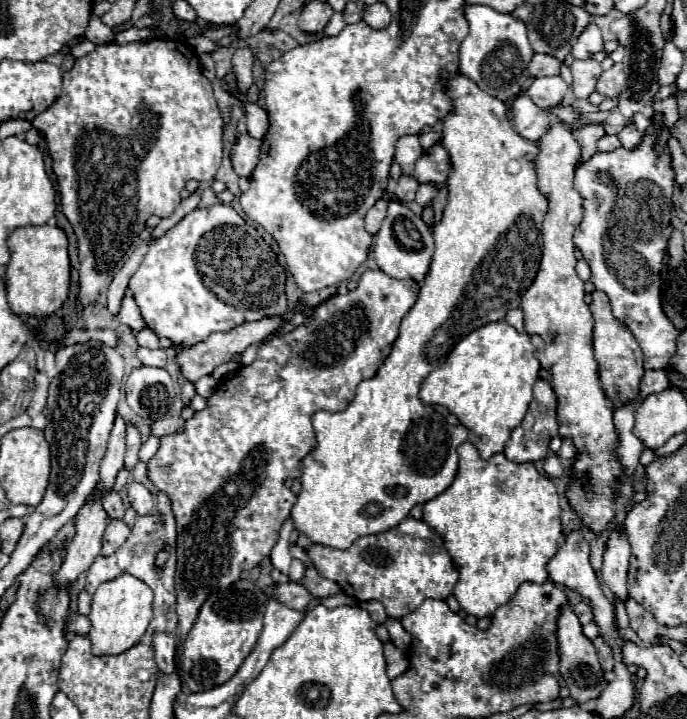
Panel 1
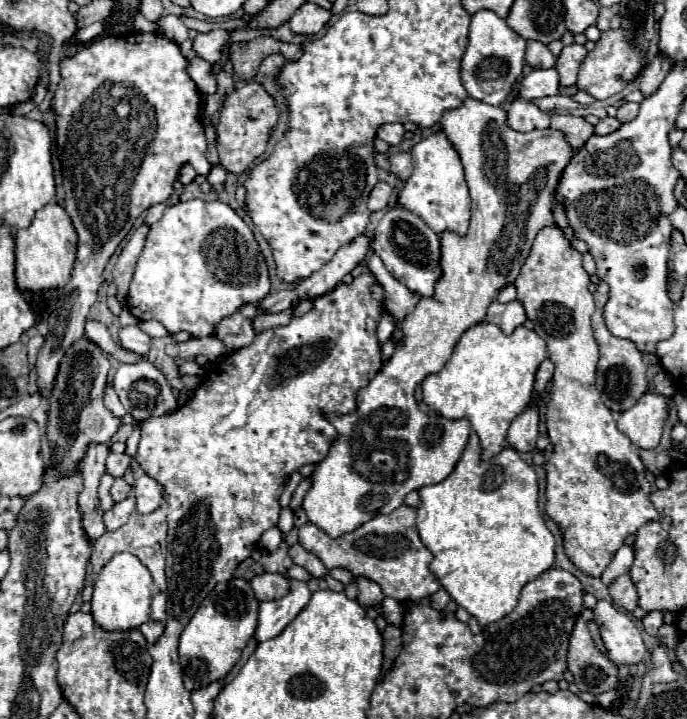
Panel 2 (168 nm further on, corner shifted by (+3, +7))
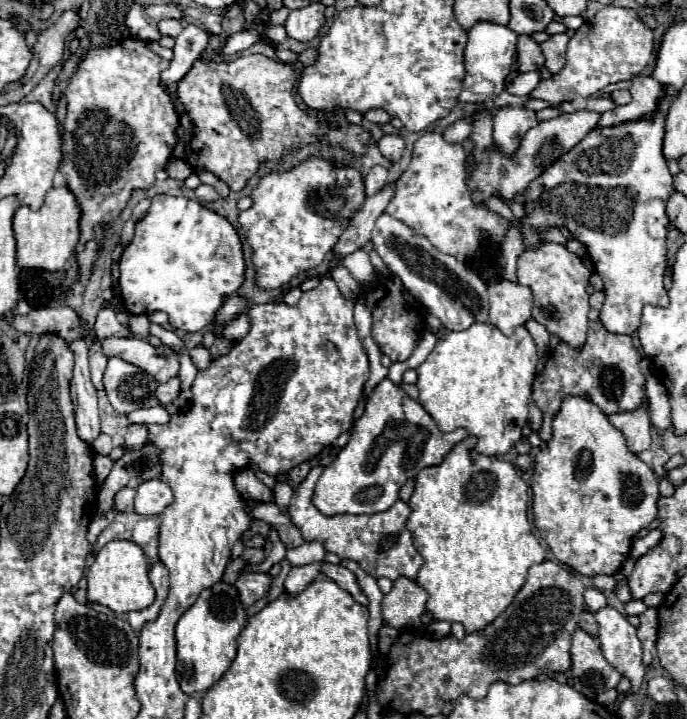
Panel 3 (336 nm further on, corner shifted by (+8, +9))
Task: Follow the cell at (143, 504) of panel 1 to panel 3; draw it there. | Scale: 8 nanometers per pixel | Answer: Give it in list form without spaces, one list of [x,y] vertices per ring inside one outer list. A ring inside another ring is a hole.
[[[145,480],[137,486],[135,512],[141,516],[161,514],[171,502],[173,502],[173,492],[161,480]]]

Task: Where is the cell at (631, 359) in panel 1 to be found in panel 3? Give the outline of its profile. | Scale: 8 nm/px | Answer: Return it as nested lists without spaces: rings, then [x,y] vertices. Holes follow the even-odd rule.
[[[593,292],[589,298],[589,332],[587,342],[581,352],[563,352],[563,344],[557,346],[555,354],[549,356],[545,370],[533,382],[533,400],[537,408],[543,412],[543,422],[539,428],[539,436],[543,442],[551,438],[551,422],[557,414],[563,396],[567,394],[587,394],[587,398],[597,404],[605,414],[635,410],[645,400],[645,376],[639,368],[639,356],[633,348],[631,336],[619,336],[607,332],[599,322],[599,310],[603,306],[605,294]]]

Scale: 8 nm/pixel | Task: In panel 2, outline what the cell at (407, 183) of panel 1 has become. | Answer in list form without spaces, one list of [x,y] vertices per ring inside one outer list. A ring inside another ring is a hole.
[[[394,152],[394,154],[390,154],[390,170],[392,170],[398,178],[408,180],[408,176],[412,174],[410,154],[408,154],[408,152]]]

